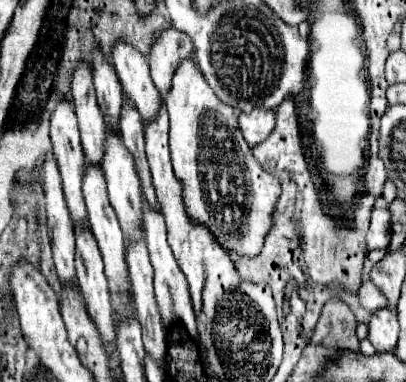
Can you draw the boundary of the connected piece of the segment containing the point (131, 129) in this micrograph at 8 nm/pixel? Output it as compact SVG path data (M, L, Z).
M124 99L124 105L122 105L120 133L122 133L122 141L124 141L126 149L134 157L134 167L136 167L136 173L140 177L144 197L150 203L150 207L154 207L158 211L156 195L154 195L154 187L152 187L152 179L150 179L150 169L148 169L148 159L146 159L146 151L144 151L142 121L140 121L138 111L134 111L134 107L130 105L130 101L126 101L126 99Z

